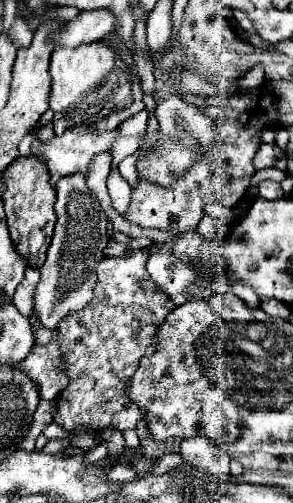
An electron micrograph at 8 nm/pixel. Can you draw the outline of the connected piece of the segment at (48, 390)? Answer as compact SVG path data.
M53 330L49 346L35 346L29 356L19 364L19 368L37 382L41 390L41 400L55 400L59 392L67 386L67 376L61 364L59 332Z

